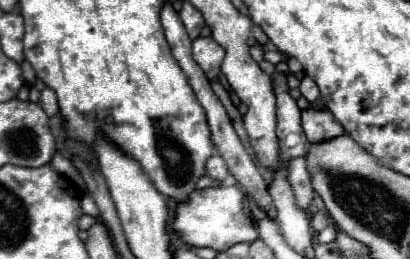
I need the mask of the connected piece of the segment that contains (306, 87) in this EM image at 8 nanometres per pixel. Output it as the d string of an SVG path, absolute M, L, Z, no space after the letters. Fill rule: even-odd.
M305 75L304 79L301 80L299 90L301 95L309 102L314 102L320 97L318 86L311 77L308 77L308 75Z

